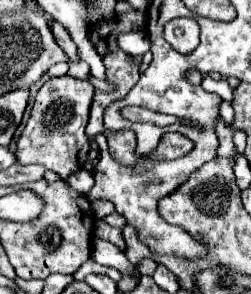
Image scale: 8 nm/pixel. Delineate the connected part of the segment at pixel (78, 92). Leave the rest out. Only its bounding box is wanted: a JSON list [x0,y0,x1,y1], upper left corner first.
[16,75,94,179]

